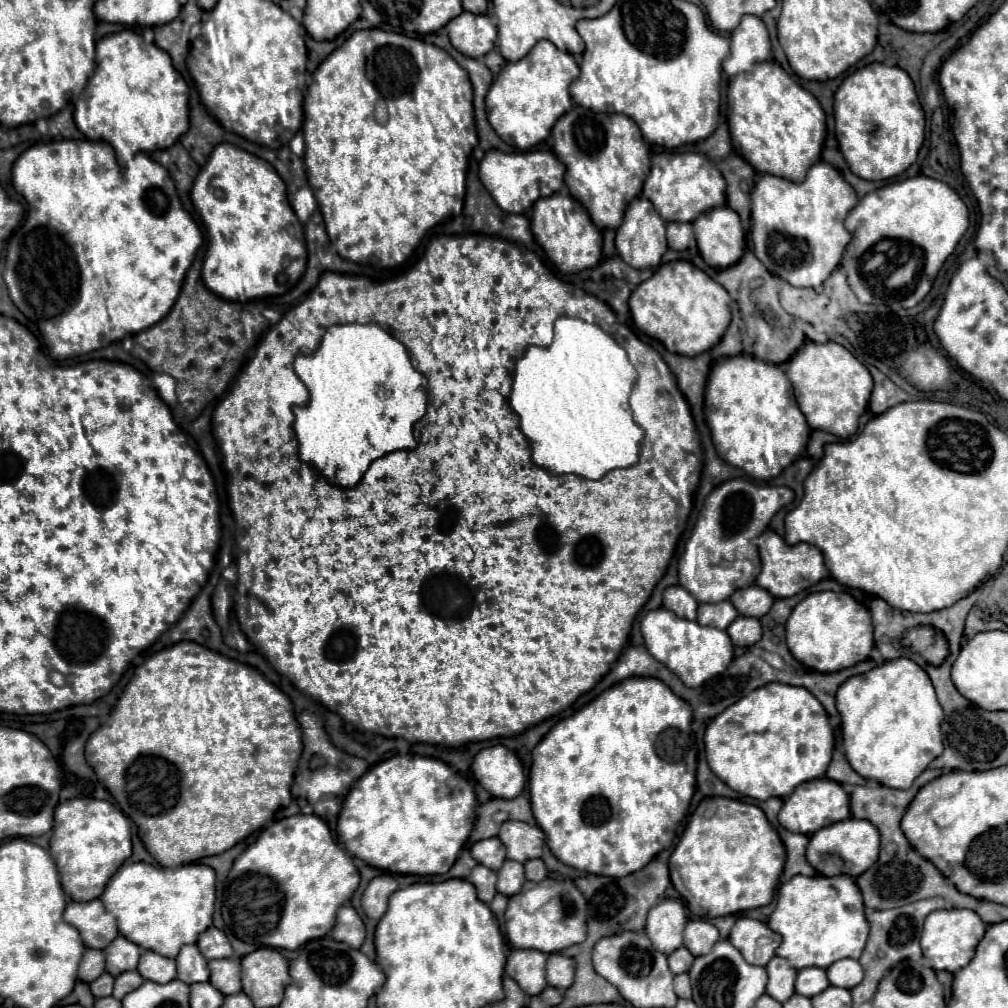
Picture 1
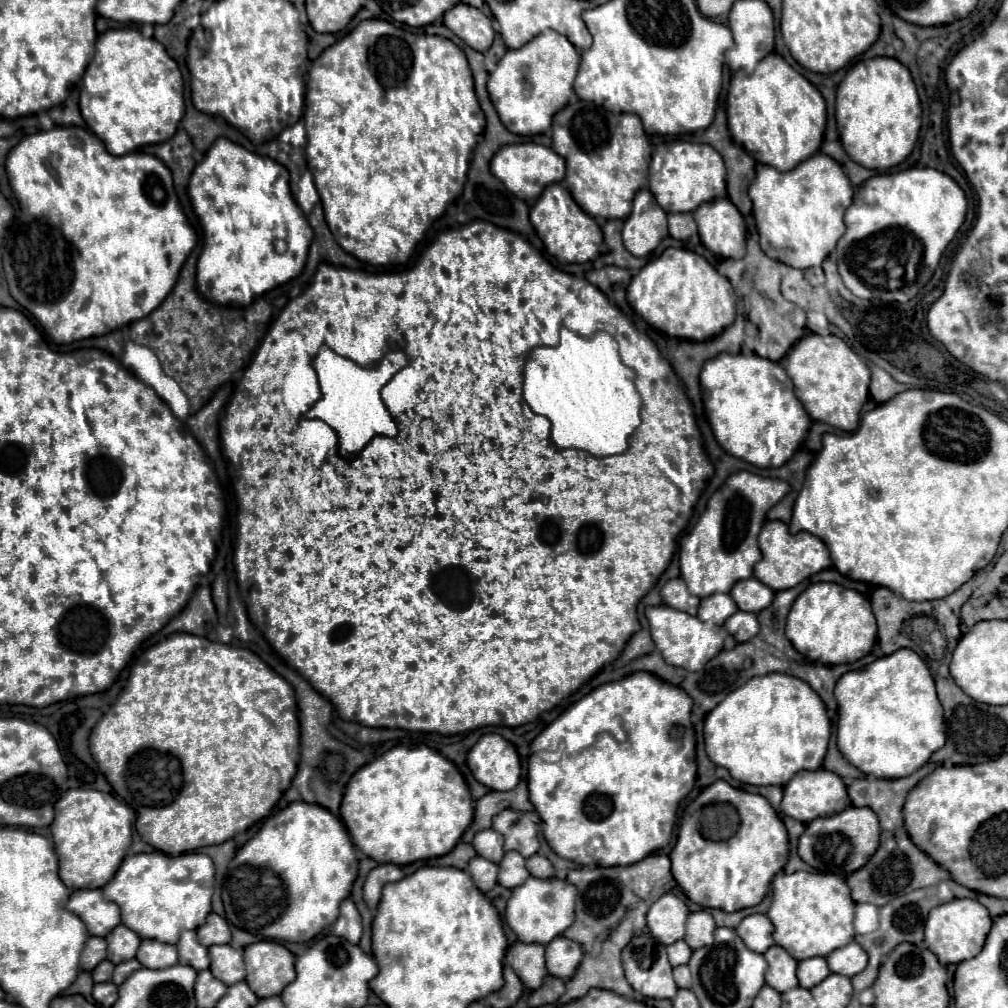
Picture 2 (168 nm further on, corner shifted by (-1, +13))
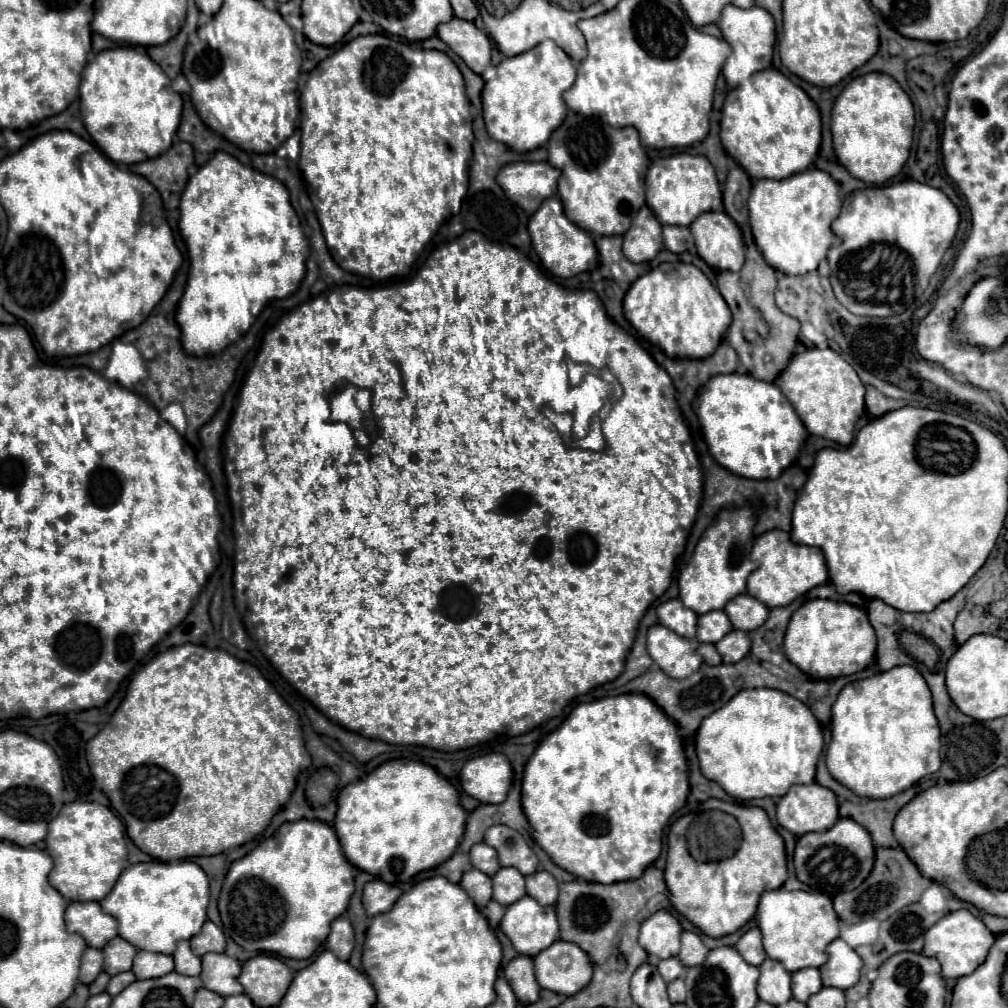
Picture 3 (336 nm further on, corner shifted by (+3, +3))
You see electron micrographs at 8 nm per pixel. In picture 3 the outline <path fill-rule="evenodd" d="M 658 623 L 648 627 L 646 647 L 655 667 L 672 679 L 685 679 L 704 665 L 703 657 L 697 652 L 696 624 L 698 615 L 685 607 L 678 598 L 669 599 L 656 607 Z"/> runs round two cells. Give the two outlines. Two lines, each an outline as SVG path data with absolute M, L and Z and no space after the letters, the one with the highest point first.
M678 598L669 599L656 608L658 623L664 624L664 627L675 631L677 635L695 640L698 621L696 612L685 607Z
M664 624L648 627L646 647L655 667L672 679L685 679L704 665L695 640L677 635Z

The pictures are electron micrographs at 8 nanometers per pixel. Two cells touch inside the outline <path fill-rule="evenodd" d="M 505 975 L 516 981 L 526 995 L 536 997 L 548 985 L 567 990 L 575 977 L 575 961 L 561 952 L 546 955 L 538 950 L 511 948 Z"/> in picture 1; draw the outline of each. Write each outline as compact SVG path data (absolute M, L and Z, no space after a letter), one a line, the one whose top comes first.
M511 948L505 962L505 975L516 981L526 995L536 997L548 987L546 967L546 953L532 949Z
M561 952L547 955L545 969L548 985L565 991L573 983L575 977L575 961Z

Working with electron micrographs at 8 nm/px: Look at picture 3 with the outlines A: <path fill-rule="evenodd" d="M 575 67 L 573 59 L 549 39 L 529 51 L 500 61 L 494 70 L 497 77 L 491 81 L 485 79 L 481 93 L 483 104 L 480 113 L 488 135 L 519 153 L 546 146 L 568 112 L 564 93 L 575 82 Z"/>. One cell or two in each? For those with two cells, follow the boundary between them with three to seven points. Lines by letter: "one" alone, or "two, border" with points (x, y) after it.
A: one

